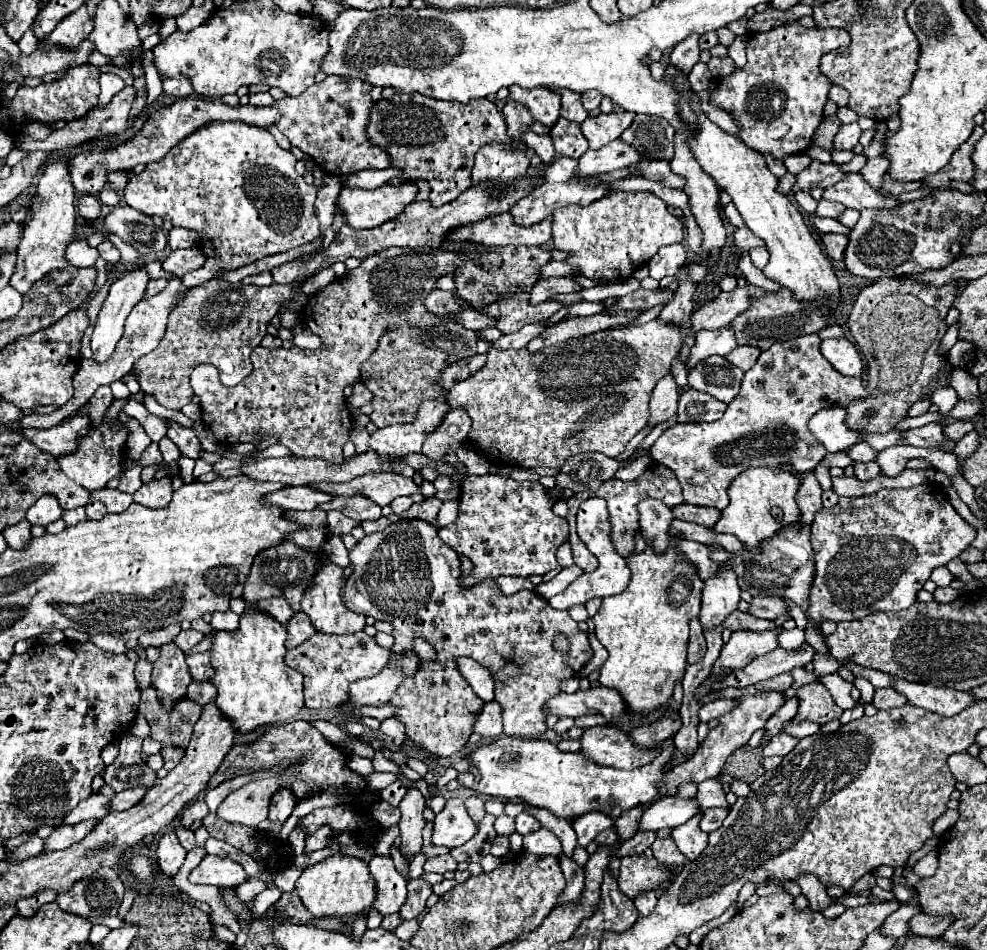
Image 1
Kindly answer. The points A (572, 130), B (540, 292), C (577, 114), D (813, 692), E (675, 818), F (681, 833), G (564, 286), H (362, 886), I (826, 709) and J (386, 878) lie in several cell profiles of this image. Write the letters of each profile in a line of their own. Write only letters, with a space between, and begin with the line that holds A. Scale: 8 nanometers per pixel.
A
B G
C
D I
E
F
H
J

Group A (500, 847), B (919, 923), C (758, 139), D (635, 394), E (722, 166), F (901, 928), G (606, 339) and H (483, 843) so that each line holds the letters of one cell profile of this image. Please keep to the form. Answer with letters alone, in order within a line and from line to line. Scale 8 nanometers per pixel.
A
B
C
D G
E
F
H

